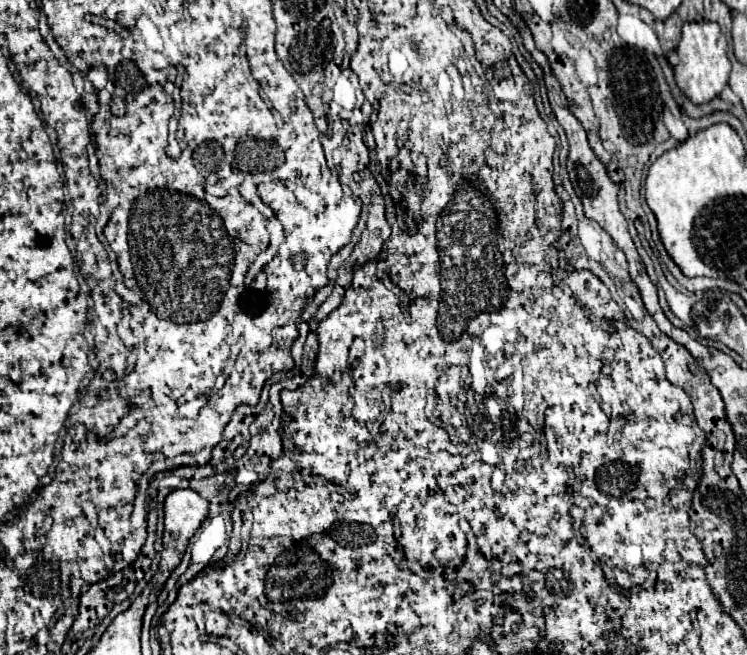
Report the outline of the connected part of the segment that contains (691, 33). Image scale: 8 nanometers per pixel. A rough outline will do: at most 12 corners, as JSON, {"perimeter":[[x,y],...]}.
{"perimeter":[[684,23],[676,85],[694,103],[728,85],[726,37],[716,23]]}

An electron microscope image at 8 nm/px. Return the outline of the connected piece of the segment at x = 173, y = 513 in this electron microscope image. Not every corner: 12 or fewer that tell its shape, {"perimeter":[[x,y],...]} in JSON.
{"perimeter":[[192,489],[164,501],[160,571],[174,571],[190,537],[208,517]]}

